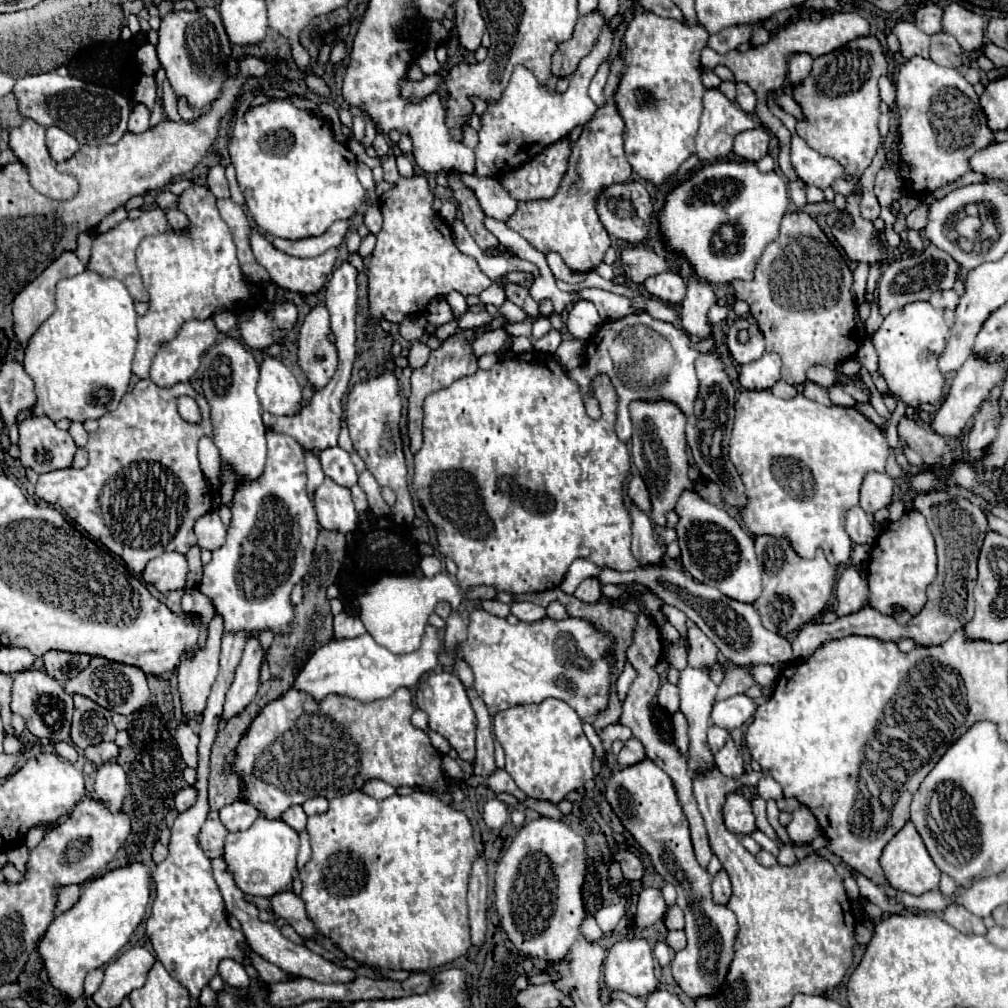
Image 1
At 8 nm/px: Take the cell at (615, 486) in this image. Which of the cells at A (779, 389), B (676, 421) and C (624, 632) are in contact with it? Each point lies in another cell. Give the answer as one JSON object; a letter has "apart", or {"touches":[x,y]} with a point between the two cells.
{"A":"apart","B":{"touches":[630,455]},"C":{"touches":[536,591]}}

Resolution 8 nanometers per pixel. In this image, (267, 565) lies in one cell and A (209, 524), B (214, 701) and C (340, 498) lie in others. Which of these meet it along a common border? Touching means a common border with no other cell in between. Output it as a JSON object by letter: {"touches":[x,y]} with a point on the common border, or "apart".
{"A":{"touches":[223,542]},"B":{"touches":[238,631]},"C":{"touches":[316,514]}}

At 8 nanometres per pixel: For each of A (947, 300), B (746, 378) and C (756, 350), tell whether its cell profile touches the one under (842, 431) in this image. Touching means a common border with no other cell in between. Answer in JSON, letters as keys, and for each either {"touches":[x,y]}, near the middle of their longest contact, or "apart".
{"A":"apart","B":{"touches":[754,389]},"C":"apart"}

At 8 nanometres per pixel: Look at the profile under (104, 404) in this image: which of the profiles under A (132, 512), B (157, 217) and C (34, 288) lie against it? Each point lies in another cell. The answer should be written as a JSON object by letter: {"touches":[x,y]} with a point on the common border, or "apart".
{"A":{"touches":[115,408]},"B":{"touches":[113,278]},"C":{"touches":[55,303]}}

